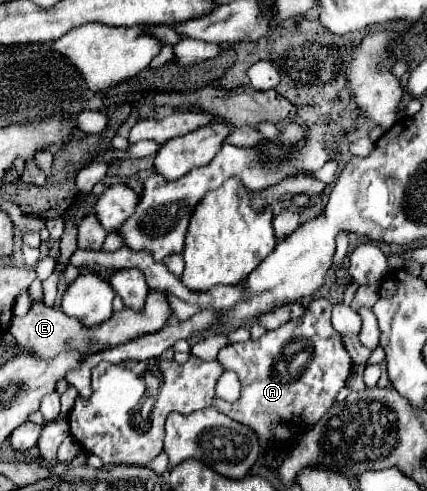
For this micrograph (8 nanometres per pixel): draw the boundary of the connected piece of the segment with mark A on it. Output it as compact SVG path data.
M312 300L302 320L292 320L276 330L268 330L258 340L228 344L218 352L218 362L226 370L238 374L242 396L238 402L216 398L214 406L226 416L256 428L262 448L274 446L272 428L280 422L292 422L294 430L298 430L298 426L308 426L320 420L334 404L340 388L344 388L346 378L352 372L352 362L340 334L330 324L330 314L330 300Z

